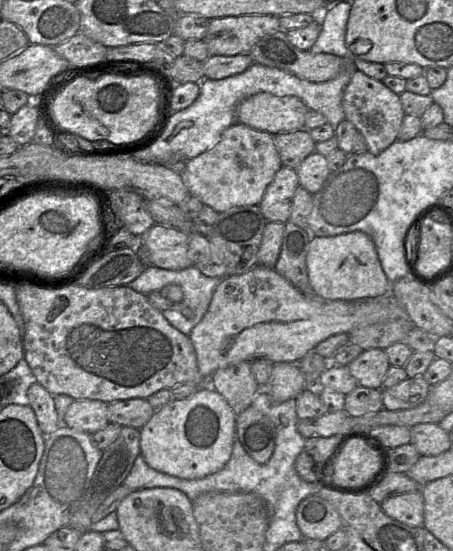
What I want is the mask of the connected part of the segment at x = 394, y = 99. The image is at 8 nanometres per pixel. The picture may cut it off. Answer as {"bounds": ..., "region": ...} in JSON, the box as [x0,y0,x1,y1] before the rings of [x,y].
{"bounds":[342,70,405,155],"region":[[[359,70],[354,71],[344,90],[342,107],[345,119],[362,133],[368,145],[368,152],[373,155],[380,154],[398,140],[398,133],[405,116],[400,94],[394,93],[382,81],[373,79]]]}

